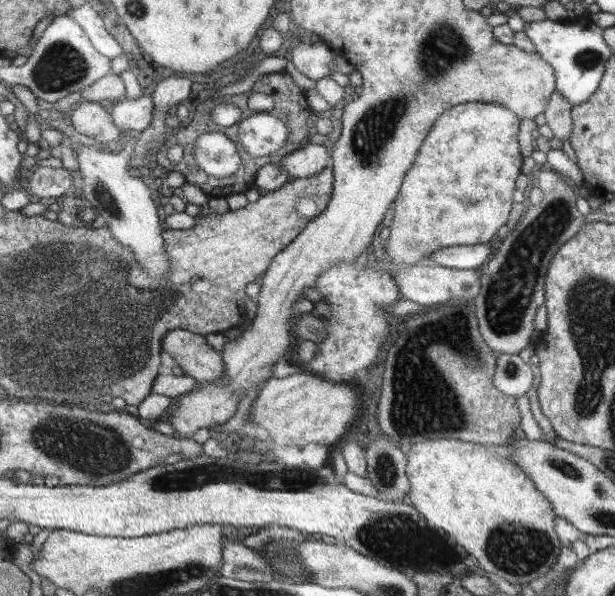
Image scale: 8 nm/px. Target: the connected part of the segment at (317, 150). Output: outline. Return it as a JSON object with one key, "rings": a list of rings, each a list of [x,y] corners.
{"rings":[[[306,143],[302,148],[287,154],[278,166],[288,174],[289,181],[302,179],[326,168],[330,156],[330,150],[326,150],[325,145]]]}

